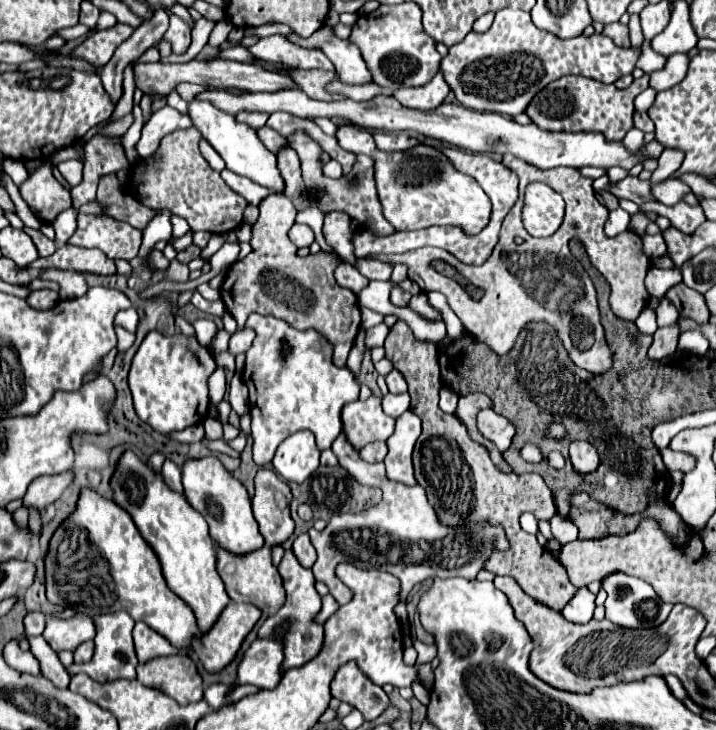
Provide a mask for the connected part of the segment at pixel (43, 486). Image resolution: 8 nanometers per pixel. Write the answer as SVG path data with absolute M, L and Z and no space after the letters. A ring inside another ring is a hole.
M66 472L62 476L40 476L38 480L34 480L34 484L30 484L22 502L28 510L36 508L38 514L42 514L62 496L62 492L70 484L72 484L72 472Z

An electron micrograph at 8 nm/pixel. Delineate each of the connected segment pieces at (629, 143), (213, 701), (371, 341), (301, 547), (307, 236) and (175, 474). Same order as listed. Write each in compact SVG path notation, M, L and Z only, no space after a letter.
M632 128L632 130L628 132L628 136L624 138L624 144L626 144L626 148L632 150L632 152L640 150L640 148L644 146L644 132L638 130L638 128Z
M218 682L218 684L210 684L210 686L206 688L206 692L204 692L204 698L206 698L206 702L216 710L216 708L222 706L226 690L228 690L228 686L222 684L222 682Z
M378 324L374 328L368 328L366 330L366 336L364 336L364 344L366 348L374 348L374 346L382 346L384 340L386 340L386 334L388 334L388 326L386 324Z
M300 534L300 536L294 540L294 554L296 554L298 562L300 562L304 568L312 568L312 566L314 566L316 552L314 552L314 546L310 544L310 540L308 540L308 534Z
M294 224L290 228L290 240L296 244L296 248L308 248L314 242L314 232L310 226Z
M166 460L164 462L164 468L162 468L162 476L166 480L166 484L176 490L176 492L182 492L182 482L180 482L180 468L172 462L172 460Z

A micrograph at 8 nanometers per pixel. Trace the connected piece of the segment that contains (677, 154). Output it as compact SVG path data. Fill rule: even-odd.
M666 148L658 160L658 170L652 174L650 182L652 184L658 184L662 180L666 180L668 176L672 176L680 166L682 166L682 160L684 160L684 152L682 150L670 150Z

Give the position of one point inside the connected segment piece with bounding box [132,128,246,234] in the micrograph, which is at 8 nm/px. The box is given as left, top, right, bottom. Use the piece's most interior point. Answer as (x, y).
(177, 177)

